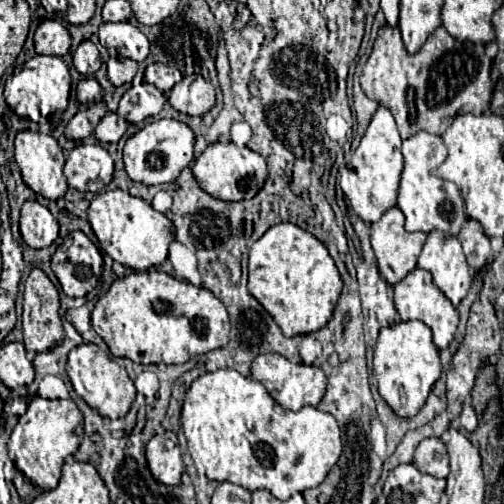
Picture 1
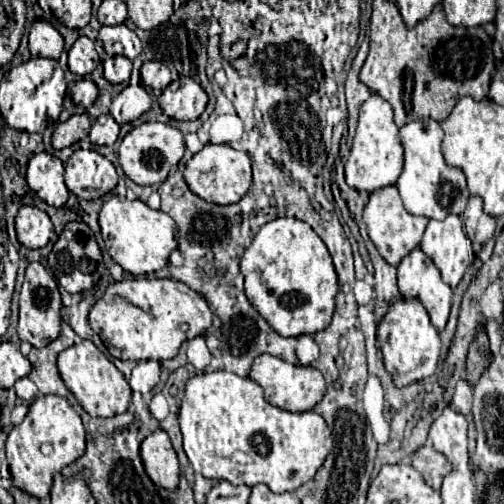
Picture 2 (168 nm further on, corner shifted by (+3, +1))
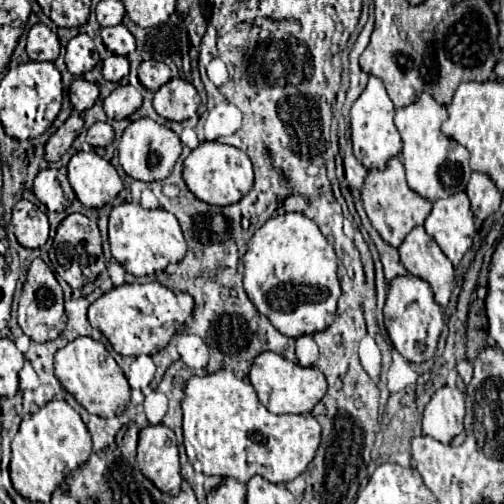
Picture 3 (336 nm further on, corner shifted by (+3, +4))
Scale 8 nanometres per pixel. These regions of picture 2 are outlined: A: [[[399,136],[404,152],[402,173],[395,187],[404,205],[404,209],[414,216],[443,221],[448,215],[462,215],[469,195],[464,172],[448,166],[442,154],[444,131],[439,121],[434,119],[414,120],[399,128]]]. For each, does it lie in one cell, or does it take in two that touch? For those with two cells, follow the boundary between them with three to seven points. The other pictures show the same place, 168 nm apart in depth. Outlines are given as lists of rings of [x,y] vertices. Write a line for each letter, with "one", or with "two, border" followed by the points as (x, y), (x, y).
A: one

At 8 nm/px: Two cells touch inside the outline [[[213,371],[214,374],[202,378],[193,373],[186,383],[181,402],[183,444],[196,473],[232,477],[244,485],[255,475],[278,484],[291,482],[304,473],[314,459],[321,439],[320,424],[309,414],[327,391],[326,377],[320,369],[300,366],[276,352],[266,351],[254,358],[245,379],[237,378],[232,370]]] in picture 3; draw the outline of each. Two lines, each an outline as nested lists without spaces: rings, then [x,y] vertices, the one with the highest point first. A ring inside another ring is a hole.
[[[262,352],[254,358],[250,373],[247,376],[258,400],[273,414],[306,414],[312,412],[327,391],[326,377],[320,369],[310,366],[304,367],[294,364],[276,354],[276,352]]]
[[[232,370],[213,371],[202,378],[193,373],[181,402],[183,444],[196,473],[232,477],[244,485],[255,475],[278,484],[304,473],[320,445],[316,418],[309,413],[273,414],[258,400],[249,379],[237,378]]]

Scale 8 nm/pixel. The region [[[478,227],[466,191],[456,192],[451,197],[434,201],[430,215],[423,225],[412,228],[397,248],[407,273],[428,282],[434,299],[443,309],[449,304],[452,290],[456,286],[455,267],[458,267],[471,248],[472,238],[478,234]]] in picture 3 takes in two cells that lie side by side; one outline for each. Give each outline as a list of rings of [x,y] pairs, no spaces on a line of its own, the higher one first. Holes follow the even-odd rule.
[[[466,191],[434,201],[430,215],[423,222],[429,237],[440,246],[454,267],[458,267],[471,248],[478,227]]]
[[[423,225],[412,228],[397,250],[407,273],[428,282],[434,299],[445,309],[456,286],[455,267]]]

